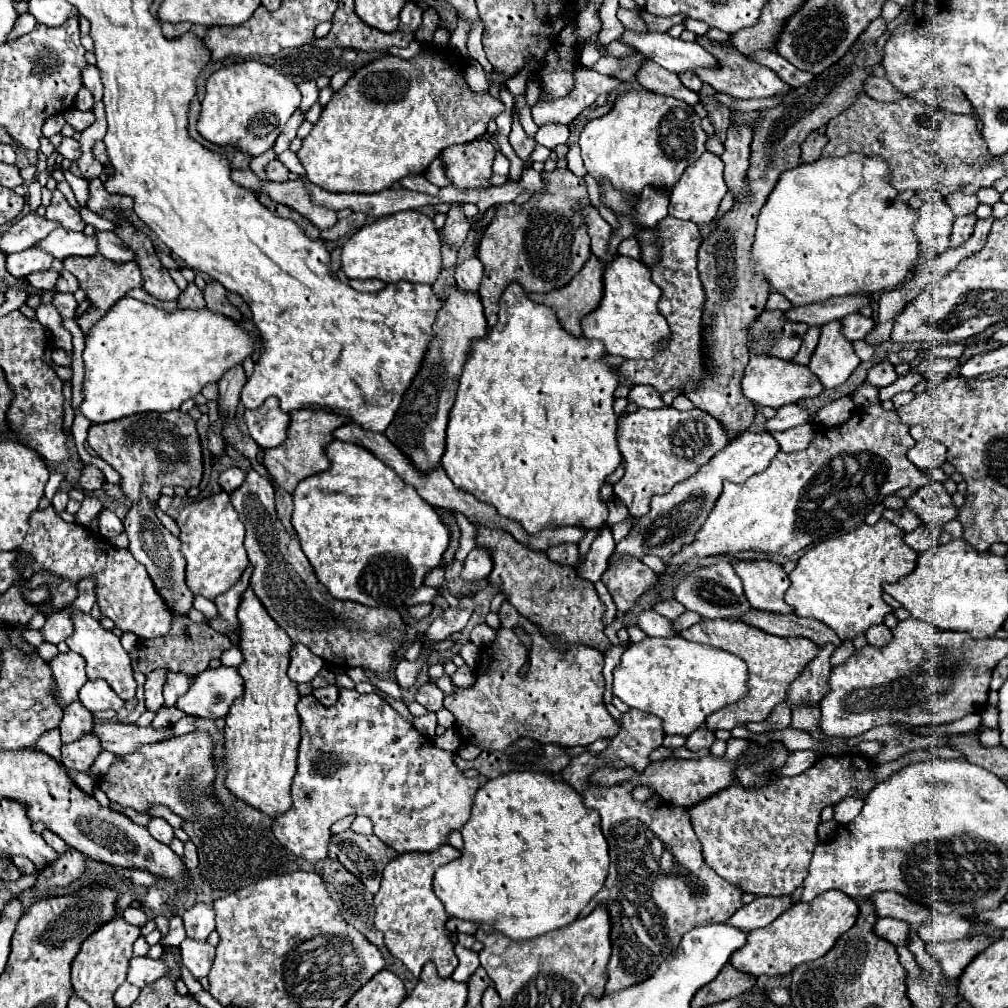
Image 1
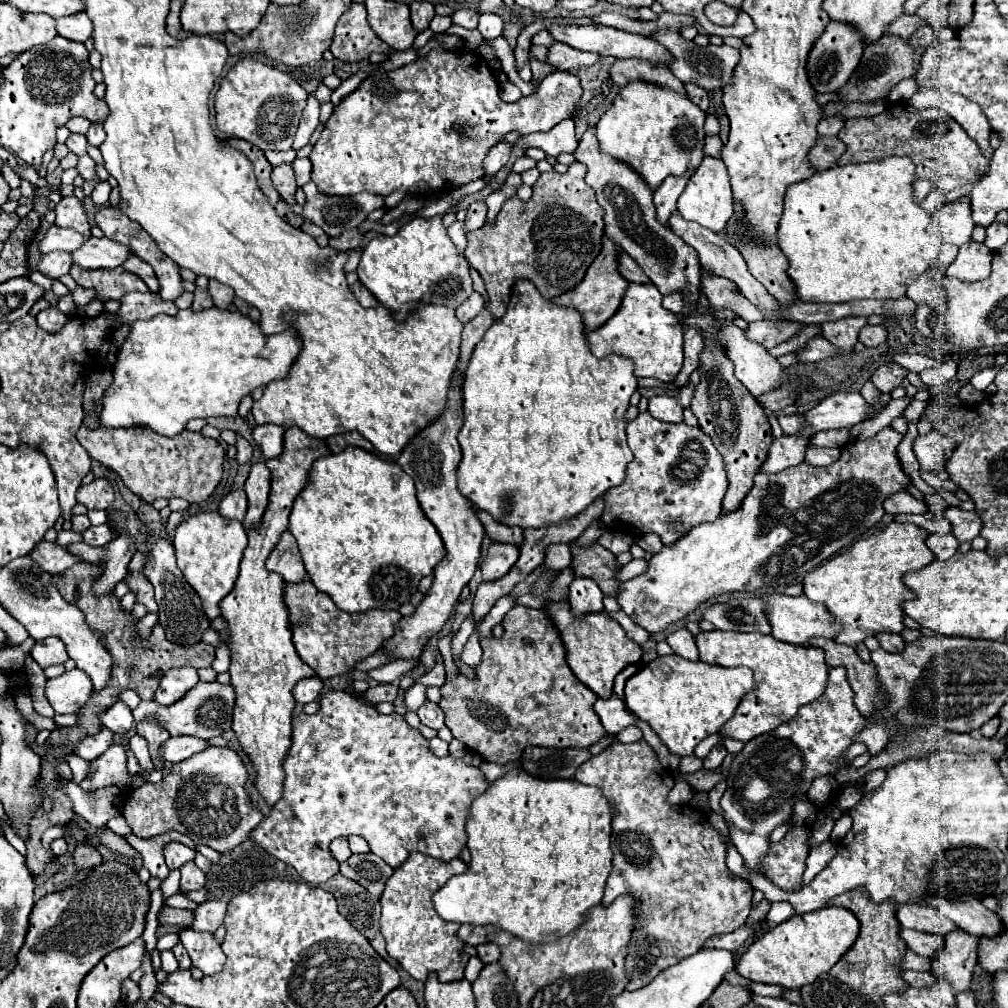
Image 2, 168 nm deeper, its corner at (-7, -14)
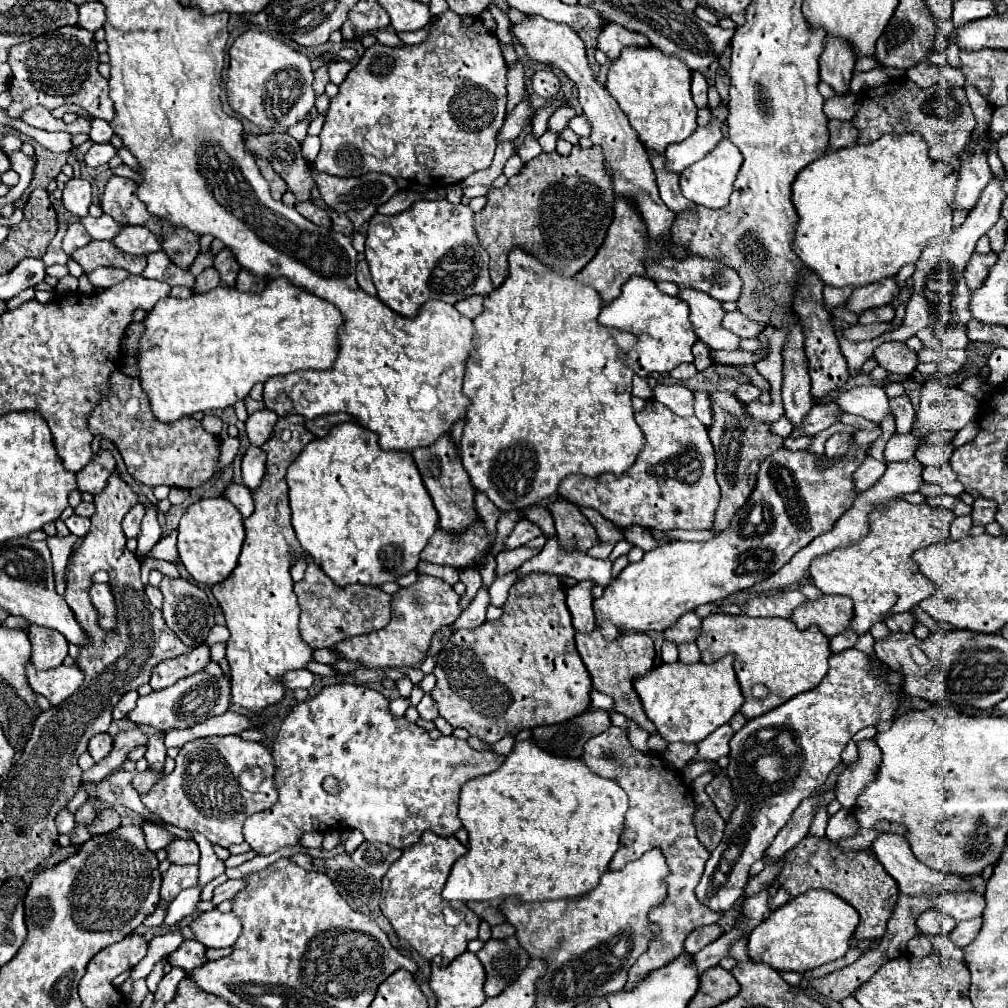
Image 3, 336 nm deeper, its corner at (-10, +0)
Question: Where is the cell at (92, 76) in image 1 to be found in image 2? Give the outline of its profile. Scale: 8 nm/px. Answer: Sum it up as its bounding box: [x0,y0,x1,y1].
[86,123,106,147]

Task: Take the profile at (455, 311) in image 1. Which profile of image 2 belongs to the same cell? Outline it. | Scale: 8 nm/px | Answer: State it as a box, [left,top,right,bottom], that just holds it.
[380,383,484,661]

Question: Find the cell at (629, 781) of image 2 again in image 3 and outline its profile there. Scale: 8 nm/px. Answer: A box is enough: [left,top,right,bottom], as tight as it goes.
[581,725,723,989]

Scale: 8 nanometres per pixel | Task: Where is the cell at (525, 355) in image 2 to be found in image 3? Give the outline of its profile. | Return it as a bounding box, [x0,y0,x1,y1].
[461,249,645,511]

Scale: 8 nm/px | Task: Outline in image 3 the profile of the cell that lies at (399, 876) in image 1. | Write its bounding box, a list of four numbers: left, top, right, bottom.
[381,831,479,963]

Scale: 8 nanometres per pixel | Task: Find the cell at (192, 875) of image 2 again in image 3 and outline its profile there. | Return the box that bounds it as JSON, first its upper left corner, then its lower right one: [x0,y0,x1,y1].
[161,865,199,903]

